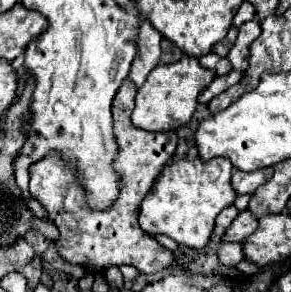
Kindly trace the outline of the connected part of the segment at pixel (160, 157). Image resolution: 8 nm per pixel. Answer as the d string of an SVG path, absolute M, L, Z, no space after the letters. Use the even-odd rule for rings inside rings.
M127 78L113 100L113 122L115 138L119 144L119 156L113 168L121 174L121 194L111 208L93 212L85 206L85 190L79 186L73 170L63 164L59 156L47 156L45 160L29 168L29 192L47 210L49 220L59 228L59 240L55 242L57 252L71 264L83 268L107 270L109 266L135 266L139 272L151 274L167 268L173 262L171 250L157 244L149 234L139 228L137 212L141 200L151 190L163 166L171 160L177 148L175 132L147 132L131 124L131 110L135 104L137 88Z

